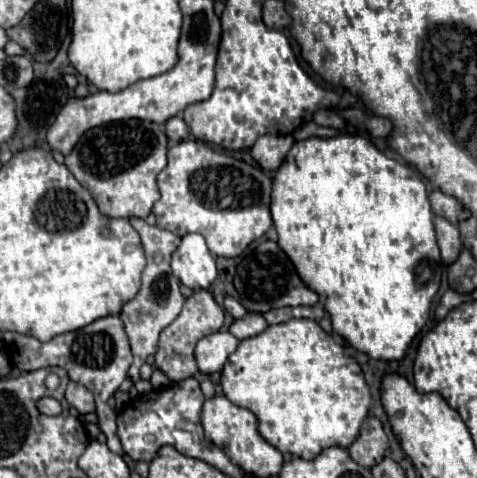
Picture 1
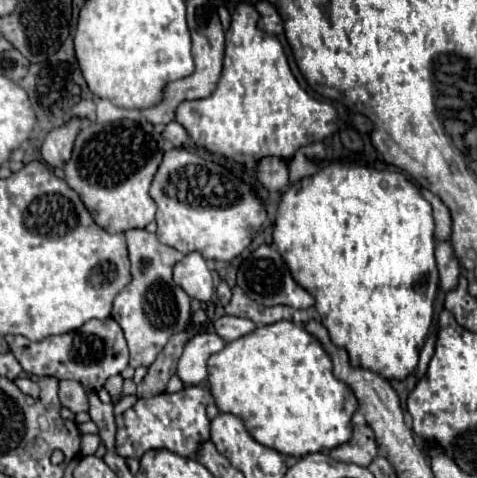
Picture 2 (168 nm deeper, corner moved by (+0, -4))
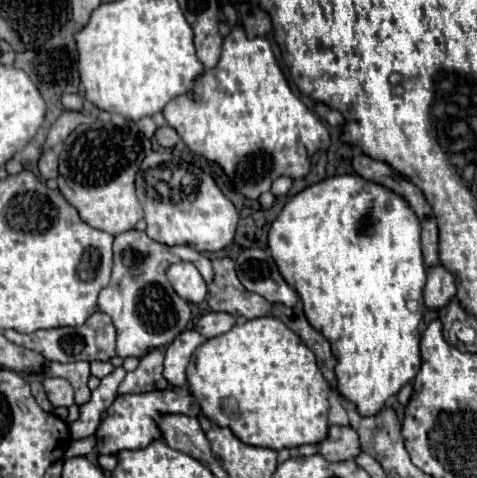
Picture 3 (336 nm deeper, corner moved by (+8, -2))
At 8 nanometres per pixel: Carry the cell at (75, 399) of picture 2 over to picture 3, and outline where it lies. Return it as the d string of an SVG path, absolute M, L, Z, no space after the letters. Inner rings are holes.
M44 378L44 390L52 406L72 406L74 390L66 378Z

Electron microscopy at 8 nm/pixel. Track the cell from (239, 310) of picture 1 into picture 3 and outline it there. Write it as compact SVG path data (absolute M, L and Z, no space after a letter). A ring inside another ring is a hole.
M128 230L114 238L114 268L110 284L98 294L98 310L108 314L116 326L116 354L122 358L142 358L152 348L168 346L178 334L182 334L190 320L190 304L182 300L170 286L166 270L174 262L192 262L200 268L206 282L212 280L210 260L188 246L166 246L146 236L146 232Z

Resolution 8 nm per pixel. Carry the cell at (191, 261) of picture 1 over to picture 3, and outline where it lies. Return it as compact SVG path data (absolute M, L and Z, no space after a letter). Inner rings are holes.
M190 262L172 264L168 268L168 280L170 280L172 288L176 290L176 294L186 302L200 304L200 302L204 302L204 298L208 294L208 286L206 286L202 274Z

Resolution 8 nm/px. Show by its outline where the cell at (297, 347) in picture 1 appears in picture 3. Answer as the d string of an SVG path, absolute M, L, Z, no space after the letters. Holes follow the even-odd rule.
M262 316L234 324L222 336L208 338L196 352L186 368L188 386L198 400L202 414L218 424L228 426L234 436L248 446L262 448L296 448L302 444L318 444L328 432L328 384L316 364L316 356L306 344L274 316Z

